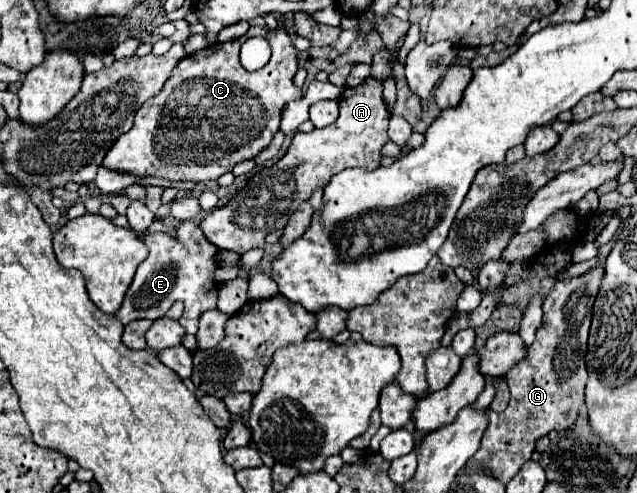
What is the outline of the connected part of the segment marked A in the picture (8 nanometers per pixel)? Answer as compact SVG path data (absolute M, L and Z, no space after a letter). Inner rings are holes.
M369 76L359 86L347 88L339 98L339 117L331 126L313 130L311 134L295 132L287 154L279 162L259 170L229 204L213 210L201 220L205 238L217 248L237 254L259 248L269 232L283 228L293 210L309 200L315 188L325 188L337 172L357 166L377 170L381 166L381 148L389 142L389 118L391 112L383 100L383 82Z

